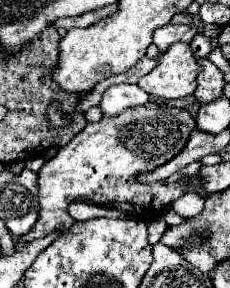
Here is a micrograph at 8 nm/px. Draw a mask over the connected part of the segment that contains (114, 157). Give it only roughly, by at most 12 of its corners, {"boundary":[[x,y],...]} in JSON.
{"boundary":[[154,102],[104,114],[38,172],[32,242],[88,200],[148,222],[198,178],[136,180],[196,122]]}

